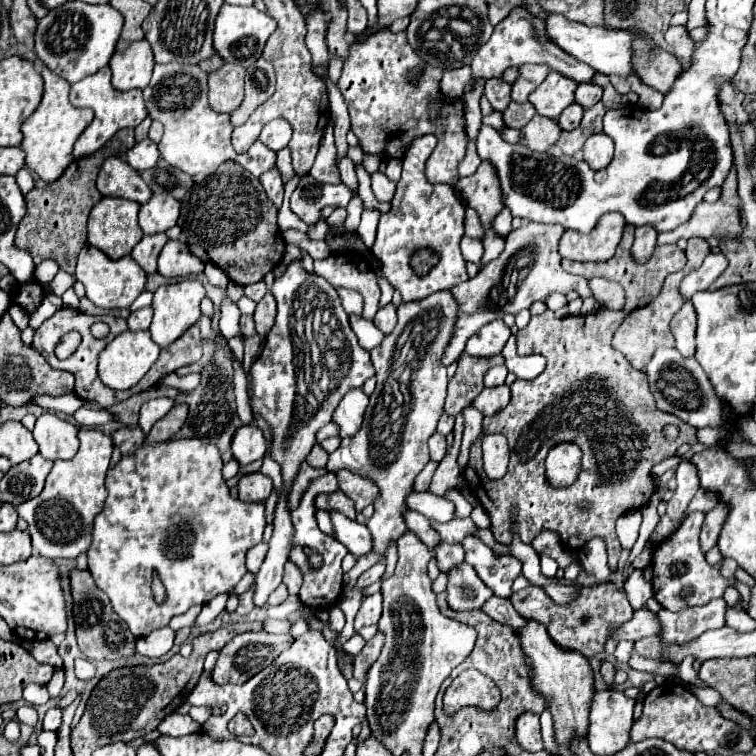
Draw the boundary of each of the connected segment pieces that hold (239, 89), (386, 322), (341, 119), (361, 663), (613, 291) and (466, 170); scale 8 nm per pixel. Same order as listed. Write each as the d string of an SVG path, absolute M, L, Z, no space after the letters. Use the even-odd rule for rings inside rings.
M224 63L208 77L210 107L220 113L228 113L240 107L244 99L244 69Z
M388 303L386 307L380 307L378 313L376 313L376 317L374 317L374 325L382 333L390 335L390 331L396 327L396 307L392 303Z
M328 73L324 77L324 81L326 81L328 93L330 93L330 113L334 119L334 139L336 139L338 159L340 159L342 155L346 155L346 149L348 149L346 133L350 131L350 117L348 117L348 109L346 109L346 103L344 103L344 97L342 97L338 85L328 77Z
M376 633L366 645L364 649L354 657L354 679L366 683L366 675L368 675L368 669L374 665L374 661L378 659L380 651L384 647L384 633Z
M590 279L590 291L594 293L594 299L598 299L600 303L608 305L608 307L622 307L624 301L624 291L618 283L606 281L606 279Z
M468 137L468 147L466 147L466 155L464 155L464 159L458 163L458 175L460 177L466 177L466 175L472 175L476 169L478 169L478 165L480 165L480 157L478 157L478 153L476 153L476 147L474 147L474 141Z

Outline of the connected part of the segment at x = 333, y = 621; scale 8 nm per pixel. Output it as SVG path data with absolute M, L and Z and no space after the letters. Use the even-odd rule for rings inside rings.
M334 606L329 610L329 616L330 629L332 629L332 631L340 632L346 622L344 613L338 606Z

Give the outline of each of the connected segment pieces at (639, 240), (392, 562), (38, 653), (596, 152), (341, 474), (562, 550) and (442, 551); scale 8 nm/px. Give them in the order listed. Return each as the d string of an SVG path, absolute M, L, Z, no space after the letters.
M650 225L636 227L636 239L632 245L634 259L640 259L640 263L644 263L656 247L656 237L658 237L658 231L654 227L650 227Z
M392 542L389 545L388 549L386 550L385 555L386 571L382 577L382 581L388 579L394 574L397 560L398 560L397 545L396 542Z
M50 639L34 643L34 647L30 649L30 653L32 653L34 659L40 661L40 663L48 663L48 665L52 665L52 667L56 667L56 669L62 667L62 657L58 655L56 645L54 645Z
M596 133L584 143L584 161L592 169L604 169L614 155L614 141L606 133Z
M338 469L334 475L336 475L336 479L338 479L340 489L356 503L356 511L358 511L358 513L360 513L366 505L374 503L376 495L378 495L378 489L376 489L374 485L370 485L368 479L358 477L356 473L346 471L346 469Z
M550 529L540 531L540 533L534 537L532 547L534 547L540 555L548 555L548 557L552 557L562 569L572 561L570 551L560 543L556 531L550 531Z
M440 543L436 549L436 561L438 561L438 567L440 571L450 571L454 569L456 565L464 563L464 547L460 543L456 545L448 545L448 543Z

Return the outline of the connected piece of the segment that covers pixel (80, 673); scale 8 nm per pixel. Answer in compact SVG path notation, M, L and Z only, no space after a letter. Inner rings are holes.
M80 658L75 661L75 673L79 679L88 680L96 674L96 668L90 666L88 660Z

